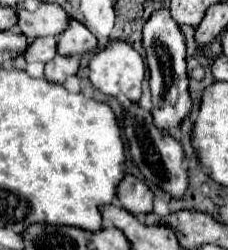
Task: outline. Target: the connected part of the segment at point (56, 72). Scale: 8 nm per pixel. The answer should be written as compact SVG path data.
M57 56L51 62L45 64L45 78L55 84L63 84L69 76L75 76L79 72L79 58L67 58Z

